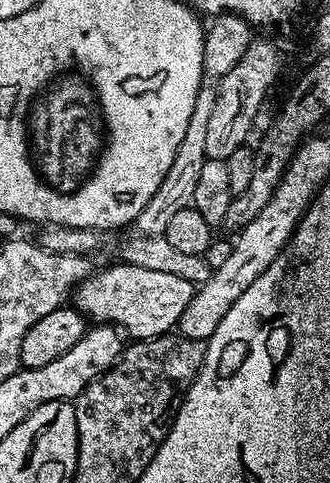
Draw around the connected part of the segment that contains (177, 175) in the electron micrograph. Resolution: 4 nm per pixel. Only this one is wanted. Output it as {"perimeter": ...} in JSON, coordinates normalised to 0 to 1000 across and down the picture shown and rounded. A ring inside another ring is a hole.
{"perimeter":[[[612,184],[591,201],[591,226],[579,226],[579,251],[567,251],[567,267],[555,273],[555,292],[542,292],[542,308],[530,308],[530,333],[518,333],[518,350],[506,350],[506,366],[482,375],[482,391],[470,391],[470,408],[445,416],[433,441],[409,455],[430,489],[497,487],[518,449],[542,441],[542,433],[576,427],[585,418],[591,383],[603,375],[603,358],[627,329],[627,257],[652,219],[655,186]]]}

